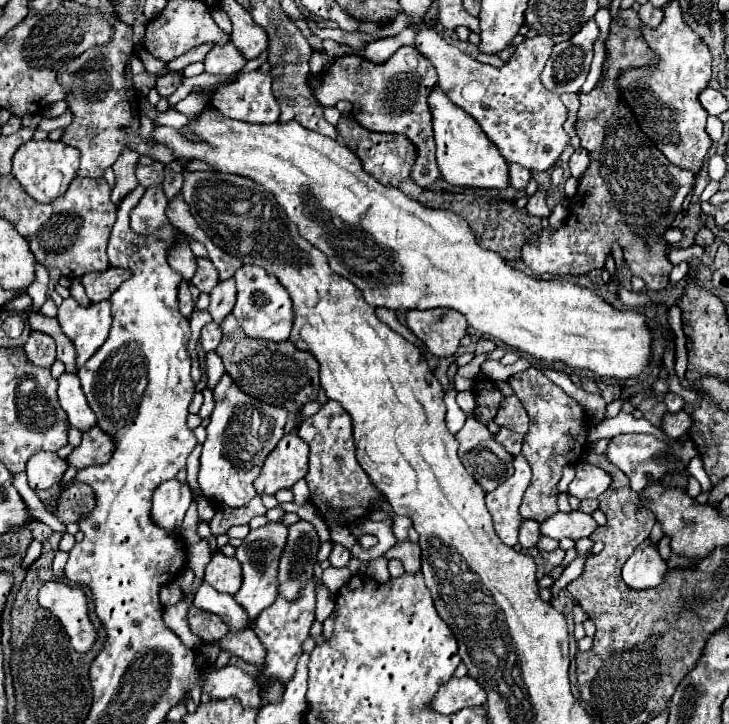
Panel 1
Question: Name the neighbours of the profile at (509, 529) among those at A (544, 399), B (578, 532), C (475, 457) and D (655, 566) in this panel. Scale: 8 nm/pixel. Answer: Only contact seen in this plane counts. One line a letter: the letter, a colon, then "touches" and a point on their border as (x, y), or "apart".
A: touches (528, 484)
B: apart
C: touches (505, 479)
D: apart

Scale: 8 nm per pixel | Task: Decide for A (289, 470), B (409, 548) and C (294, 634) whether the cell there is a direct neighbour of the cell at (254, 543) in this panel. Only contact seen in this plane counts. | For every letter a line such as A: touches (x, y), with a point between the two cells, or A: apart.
A: apart
B: apart
C: touches (266, 607)

